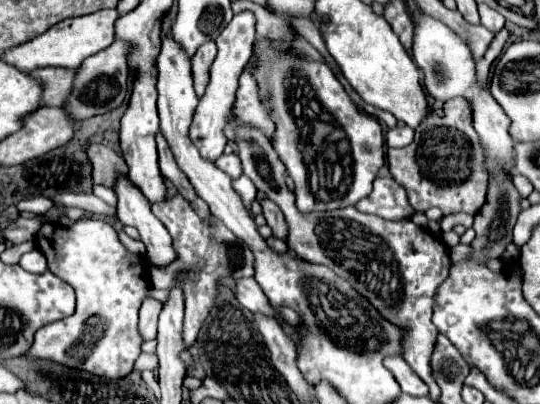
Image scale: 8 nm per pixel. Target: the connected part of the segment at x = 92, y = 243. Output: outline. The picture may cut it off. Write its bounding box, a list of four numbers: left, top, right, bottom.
[29,217,149,379]

